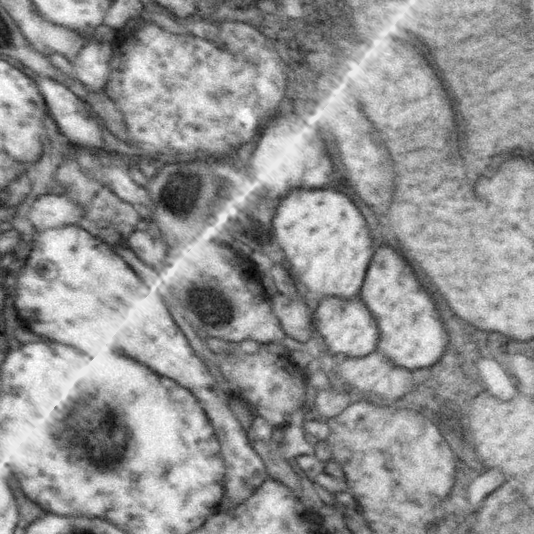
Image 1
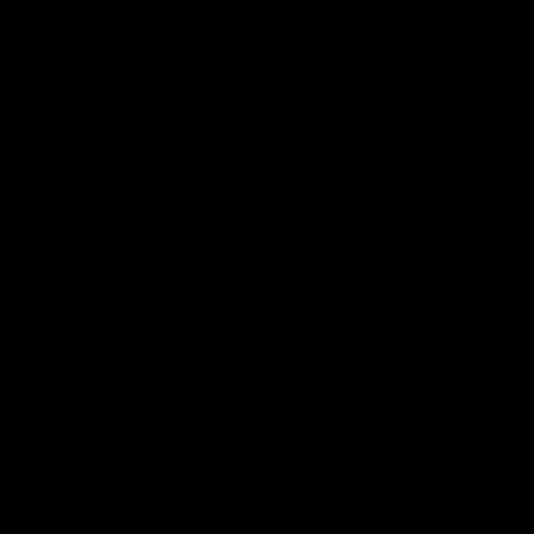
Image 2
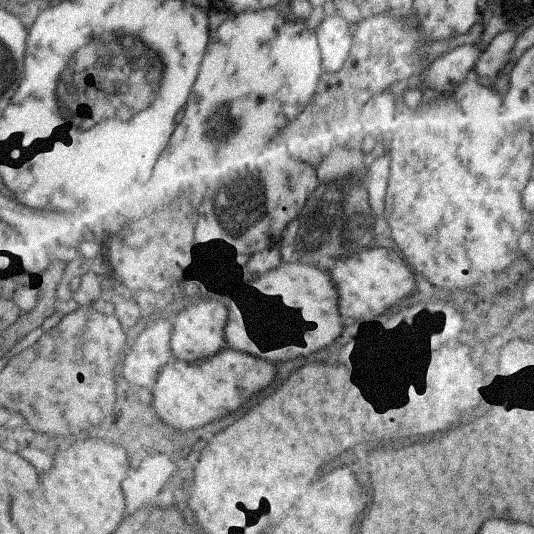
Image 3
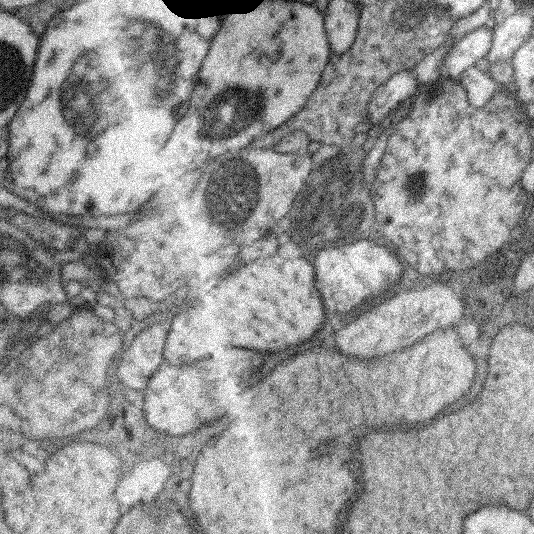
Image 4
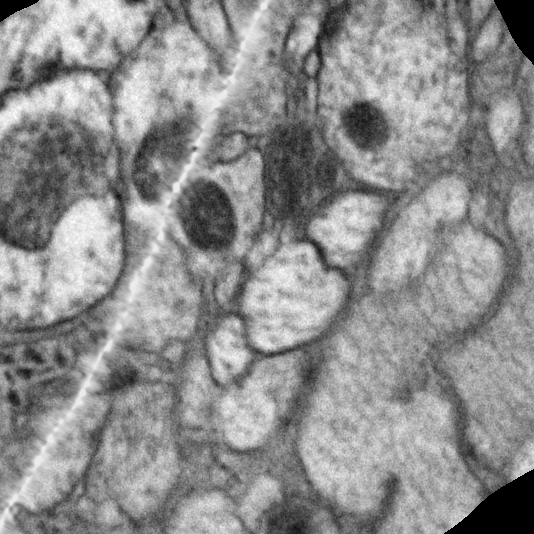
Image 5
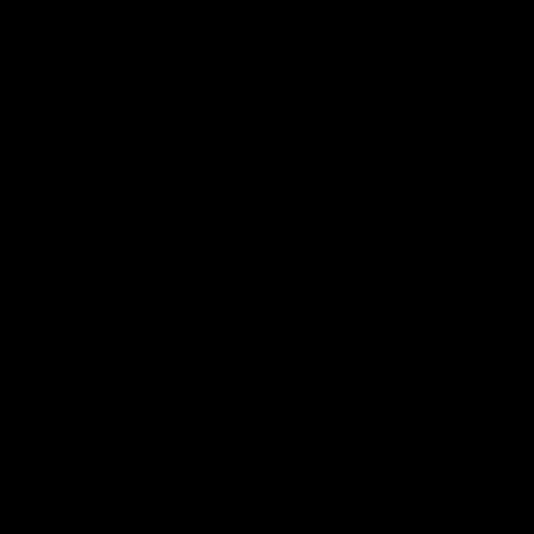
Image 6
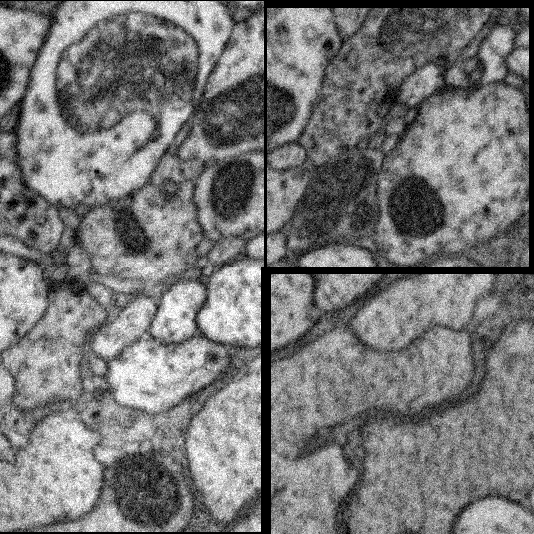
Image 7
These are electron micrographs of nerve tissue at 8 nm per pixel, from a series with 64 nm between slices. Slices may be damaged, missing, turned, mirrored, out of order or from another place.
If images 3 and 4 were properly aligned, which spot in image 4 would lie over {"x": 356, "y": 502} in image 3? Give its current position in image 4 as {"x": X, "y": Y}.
{"x": 347, "y": 497}

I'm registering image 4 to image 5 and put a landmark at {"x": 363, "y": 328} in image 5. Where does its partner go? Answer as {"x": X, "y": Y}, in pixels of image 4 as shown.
{"x": 311, "y": 365}

